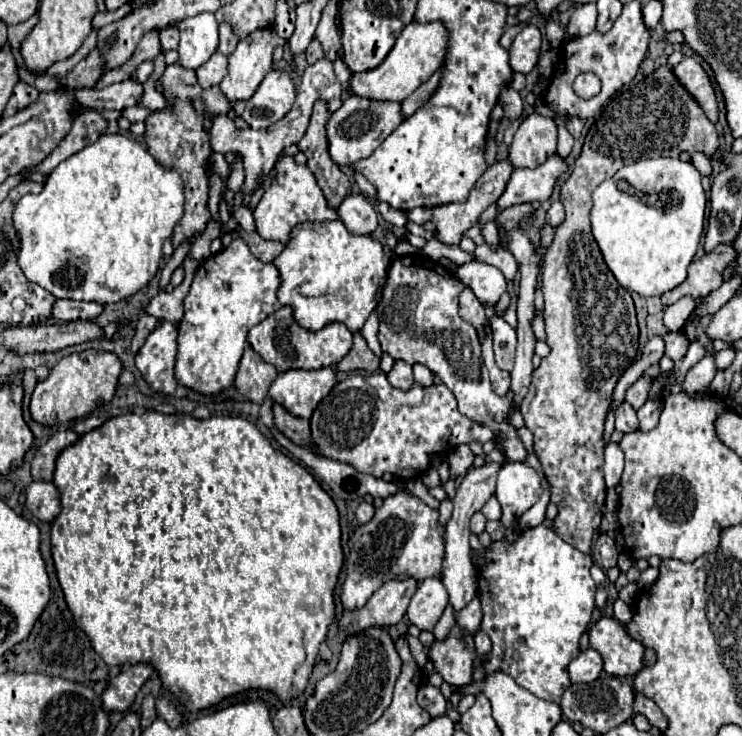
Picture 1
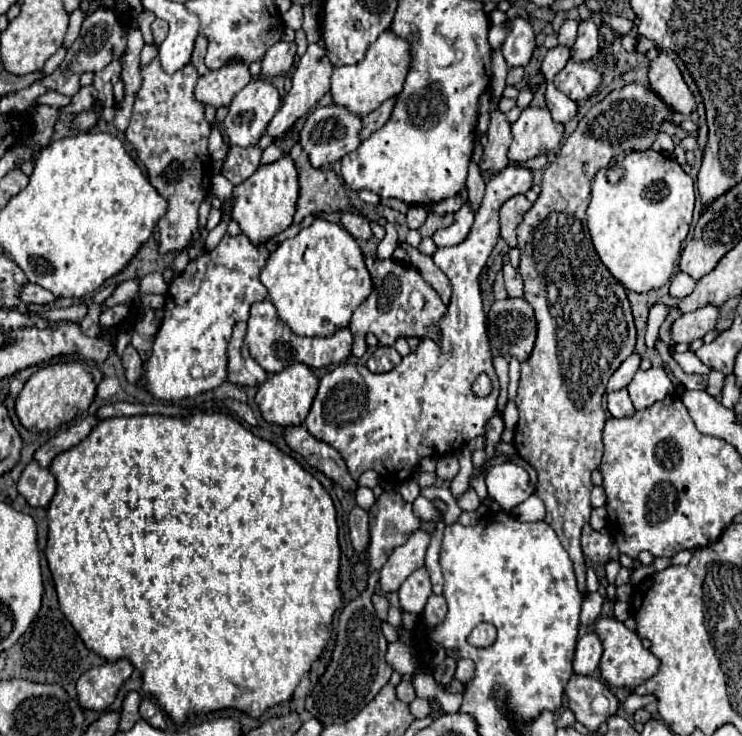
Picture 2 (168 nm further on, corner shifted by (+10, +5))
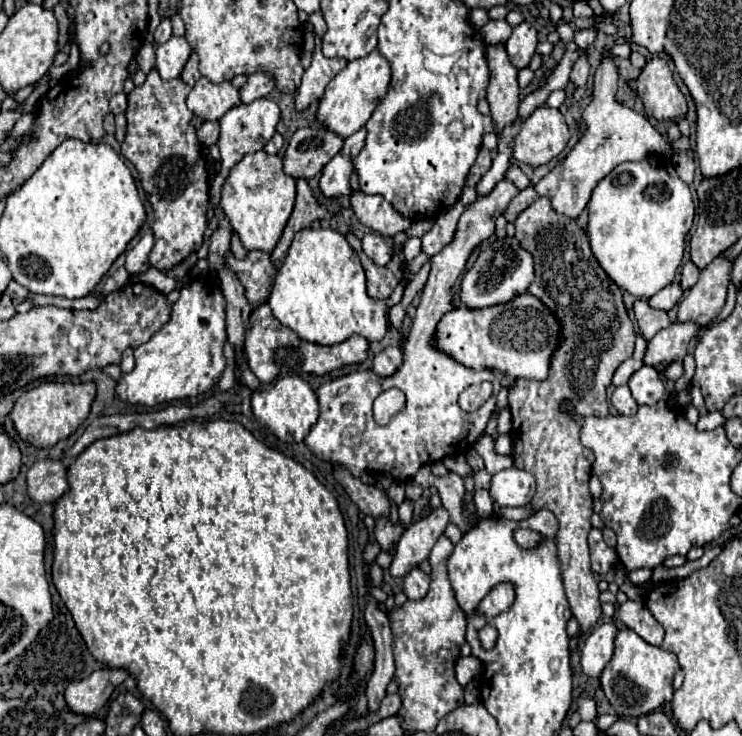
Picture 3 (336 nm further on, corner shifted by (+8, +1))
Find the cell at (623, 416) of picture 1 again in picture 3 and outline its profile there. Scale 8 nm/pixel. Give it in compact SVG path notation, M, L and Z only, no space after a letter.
M628 385L616 387L614 393L612 393L612 397L610 397L610 401L612 401L612 405L616 407L616 411L620 415L630 415L630 413L636 413L636 409L638 409L638 403L634 401Z

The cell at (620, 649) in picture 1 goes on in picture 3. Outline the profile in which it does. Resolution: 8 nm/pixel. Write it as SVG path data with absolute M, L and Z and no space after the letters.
M620 629L616 637L614 657L600 675L602 691L620 717L638 719L672 701L672 679L678 667L678 657L674 653L646 643L632 629Z

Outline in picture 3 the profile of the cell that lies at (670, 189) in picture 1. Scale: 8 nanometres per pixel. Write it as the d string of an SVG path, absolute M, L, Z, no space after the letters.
M664 155L638 163L622 163L592 191L588 203L588 239L594 257L608 277L640 299L650 299L674 281L686 249L686 235L694 221L690 187L678 177Z

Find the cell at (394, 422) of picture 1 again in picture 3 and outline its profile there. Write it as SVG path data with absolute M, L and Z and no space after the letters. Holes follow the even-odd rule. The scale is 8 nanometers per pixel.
M502 179L488 195L476 197L462 213L458 229L452 243L448 243L438 255L432 257L432 271L426 287L422 289L422 299L412 323L412 331L404 351L404 363L392 377L378 377L372 371L356 371L340 379L320 385L316 391L320 401L320 417L312 431L304 437L306 447L320 459L334 467L348 469L354 477L360 477L364 469L376 473L390 473L396 481L410 481L416 471L426 465L440 461L448 455L458 455L474 445L474 441L484 433L490 413L500 391L500 381L492 371L474 371L456 363L450 355L434 349L432 333L438 317L452 305L452 285L458 281L460 271L470 257L470 253L494 233L496 217L506 209L512 197L518 193L514 183ZM490 381L494 385L492 397L474 413L466 413L458 407L458 395L472 383ZM398 387L406 393L406 409L396 415L388 425L380 427L372 417L372 401L382 391Z

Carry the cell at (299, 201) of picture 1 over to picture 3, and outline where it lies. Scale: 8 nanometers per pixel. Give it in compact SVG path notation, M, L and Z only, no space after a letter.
M264 151L244 155L228 173L222 193L220 207L230 219L232 229L238 233L242 245L252 251L272 251L282 235L282 229L292 213L296 197L296 181L282 173L282 159Z

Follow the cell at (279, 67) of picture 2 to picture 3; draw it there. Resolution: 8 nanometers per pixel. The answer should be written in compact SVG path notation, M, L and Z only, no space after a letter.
M254 73L248 77L246 85L240 89L240 101L250 103L256 99L262 99L272 89L274 89L274 79L270 77L270 73Z

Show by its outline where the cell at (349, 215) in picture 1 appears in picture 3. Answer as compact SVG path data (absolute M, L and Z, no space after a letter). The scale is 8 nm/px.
M378 233L364 235L362 249L376 265L386 265L390 261L390 257L392 257L392 247L388 247L386 239L382 235L378 235Z

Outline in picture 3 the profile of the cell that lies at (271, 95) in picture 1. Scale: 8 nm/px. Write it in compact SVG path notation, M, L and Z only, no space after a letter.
M256 99L248 105L238 105L234 109L230 109L222 119L220 119L220 139L218 139L218 149L220 149L220 173L214 179L214 187L212 187L212 201L208 203L208 217L212 217L214 213L214 205L218 205L218 197L220 197L220 189L222 189L222 181L226 179L226 173L230 171L230 165L234 165L234 161L238 161L238 157L244 157L246 153L256 153L260 149L264 149L264 145L272 139L272 135L276 133L276 125L280 121L280 109L274 101L270 99Z

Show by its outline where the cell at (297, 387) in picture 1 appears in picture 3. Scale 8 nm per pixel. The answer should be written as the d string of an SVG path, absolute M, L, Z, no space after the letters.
M298 375L278 379L270 389L252 393L252 413L262 427L286 443L300 443L318 419L318 397L308 381Z

